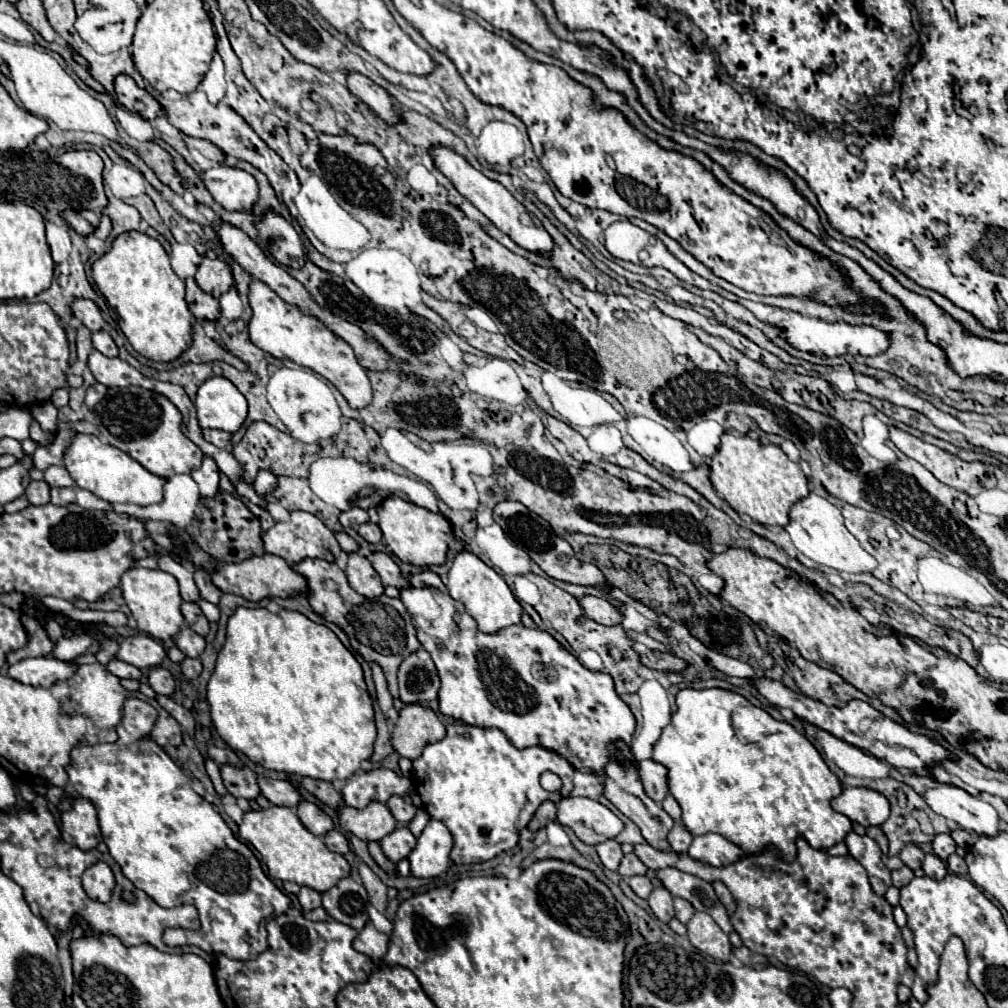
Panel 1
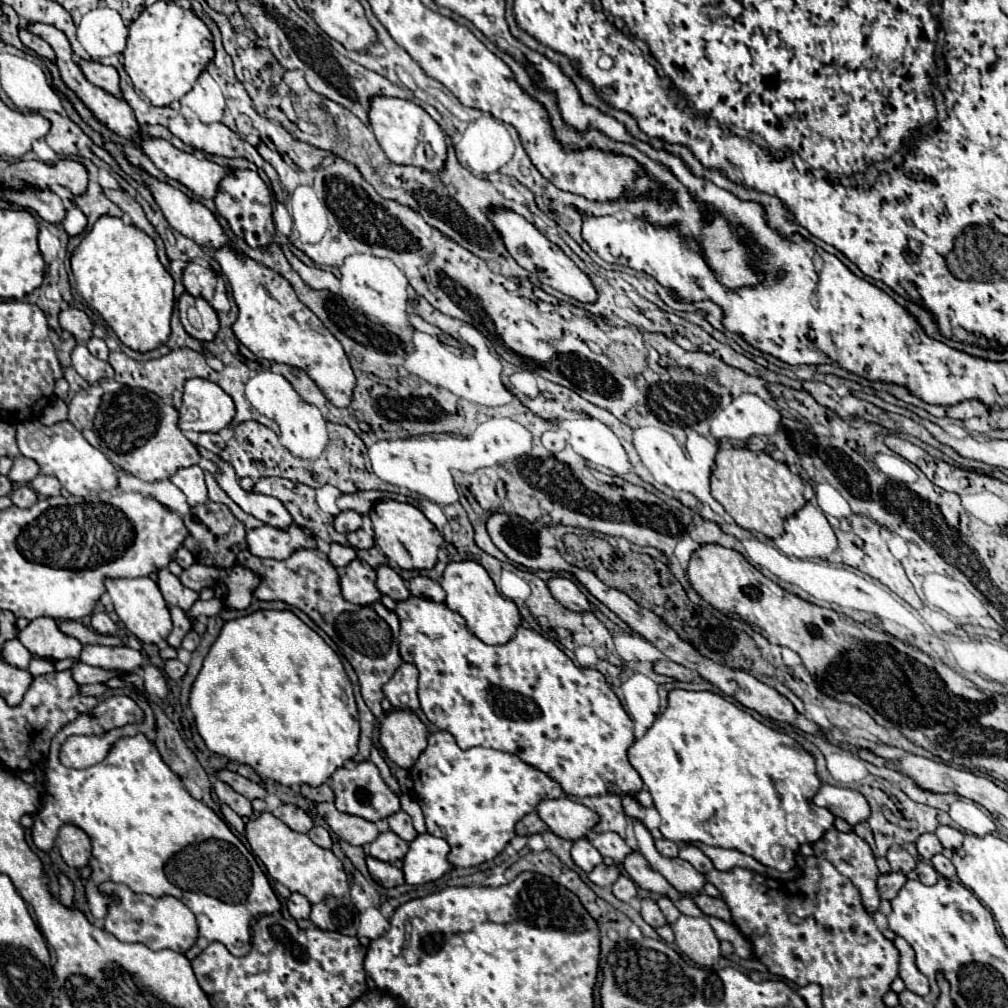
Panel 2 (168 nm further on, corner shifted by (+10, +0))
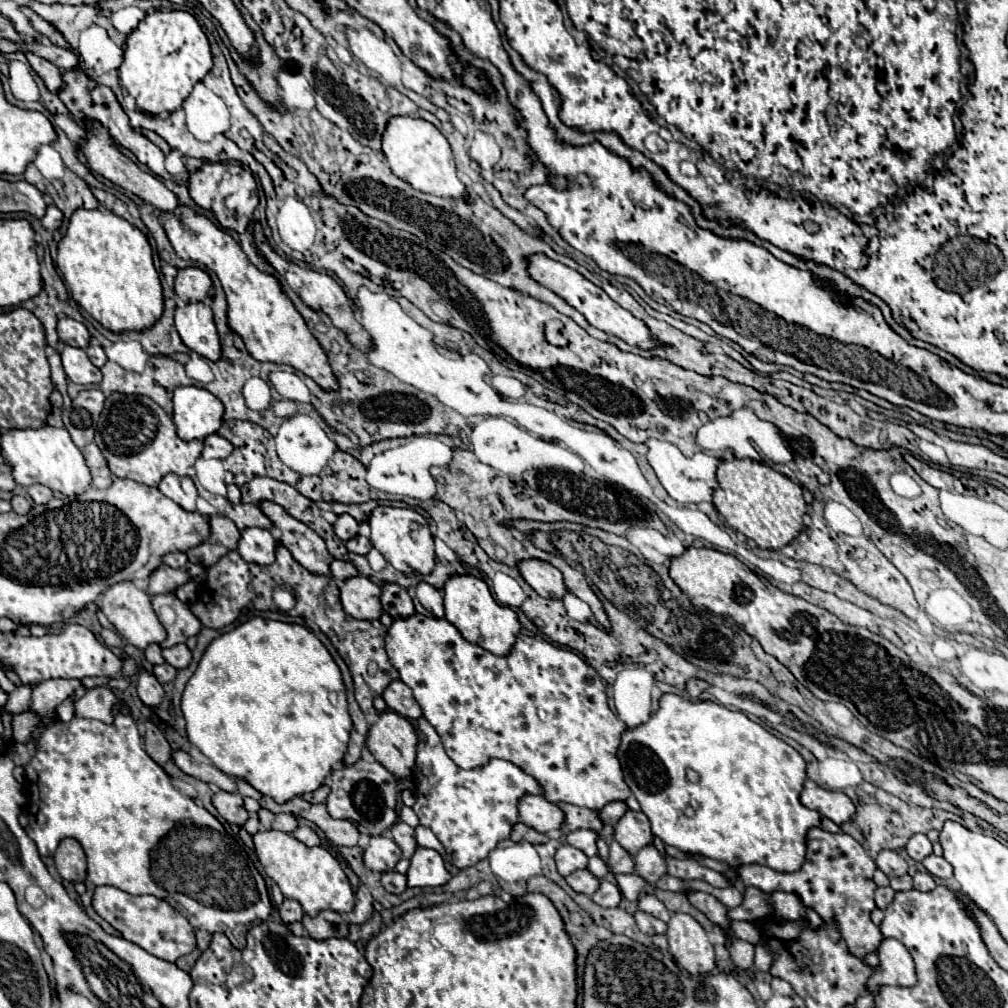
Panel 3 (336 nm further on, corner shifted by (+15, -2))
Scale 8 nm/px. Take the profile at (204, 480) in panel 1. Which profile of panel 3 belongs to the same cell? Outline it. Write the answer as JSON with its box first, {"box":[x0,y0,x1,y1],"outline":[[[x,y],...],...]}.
{"box":[159,474,197,512],"outline":[[[167,474],[159,482],[159,490],[177,502],[183,510],[195,512],[195,500],[197,500],[197,488],[189,476],[177,476],[177,474]]]}

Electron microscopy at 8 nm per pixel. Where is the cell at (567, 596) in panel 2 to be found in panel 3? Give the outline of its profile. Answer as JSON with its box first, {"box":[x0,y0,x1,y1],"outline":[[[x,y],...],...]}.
{"box":[519,560,567,600],"outline":[[[523,560],[519,566],[521,576],[527,580],[527,584],[547,600],[561,600],[565,596],[567,586],[563,580],[563,574],[551,566],[549,562],[541,560]]]}

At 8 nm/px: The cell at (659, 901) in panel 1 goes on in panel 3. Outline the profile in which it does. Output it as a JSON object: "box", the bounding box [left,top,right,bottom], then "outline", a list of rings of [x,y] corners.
{"box":[635,912,667,936],"outline":[[[635,912],[635,920],[641,932],[653,936],[653,934],[665,934],[667,932],[667,924],[657,920],[655,916],[645,916],[645,912]]]}

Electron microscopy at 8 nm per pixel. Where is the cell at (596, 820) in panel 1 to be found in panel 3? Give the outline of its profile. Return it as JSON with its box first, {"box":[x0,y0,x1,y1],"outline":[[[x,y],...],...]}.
{"box":[519,796,565,832],"outline":[[[523,796],[519,802],[519,814],[521,822],[535,828],[537,832],[561,830],[565,822],[565,812],[543,796]]]}

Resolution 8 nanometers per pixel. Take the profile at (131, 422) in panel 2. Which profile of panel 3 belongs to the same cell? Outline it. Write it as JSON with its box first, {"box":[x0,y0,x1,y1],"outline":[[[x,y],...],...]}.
{"box":[95,392,203,486],"outline":[[[119,392],[109,394],[95,432],[95,442],[105,456],[109,470],[119,478],[157,486],[159,480],[169,472],[179,476],[195,476],[193,464],[201,456],[203,444],[199,440],[181,440],[175,434],[171,416],[147,396],[129,396]]]}

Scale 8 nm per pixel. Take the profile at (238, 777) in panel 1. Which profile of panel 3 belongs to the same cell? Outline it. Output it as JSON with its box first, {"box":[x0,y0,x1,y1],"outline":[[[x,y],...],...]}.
{"box":[213,792,249,826],"outline":[[[217,792],[213,794],[213,806],[217,812],[231,824],[243,826],[249,814],[243,808],[243,796],[241,794],[229,794],[229,792]]]}

